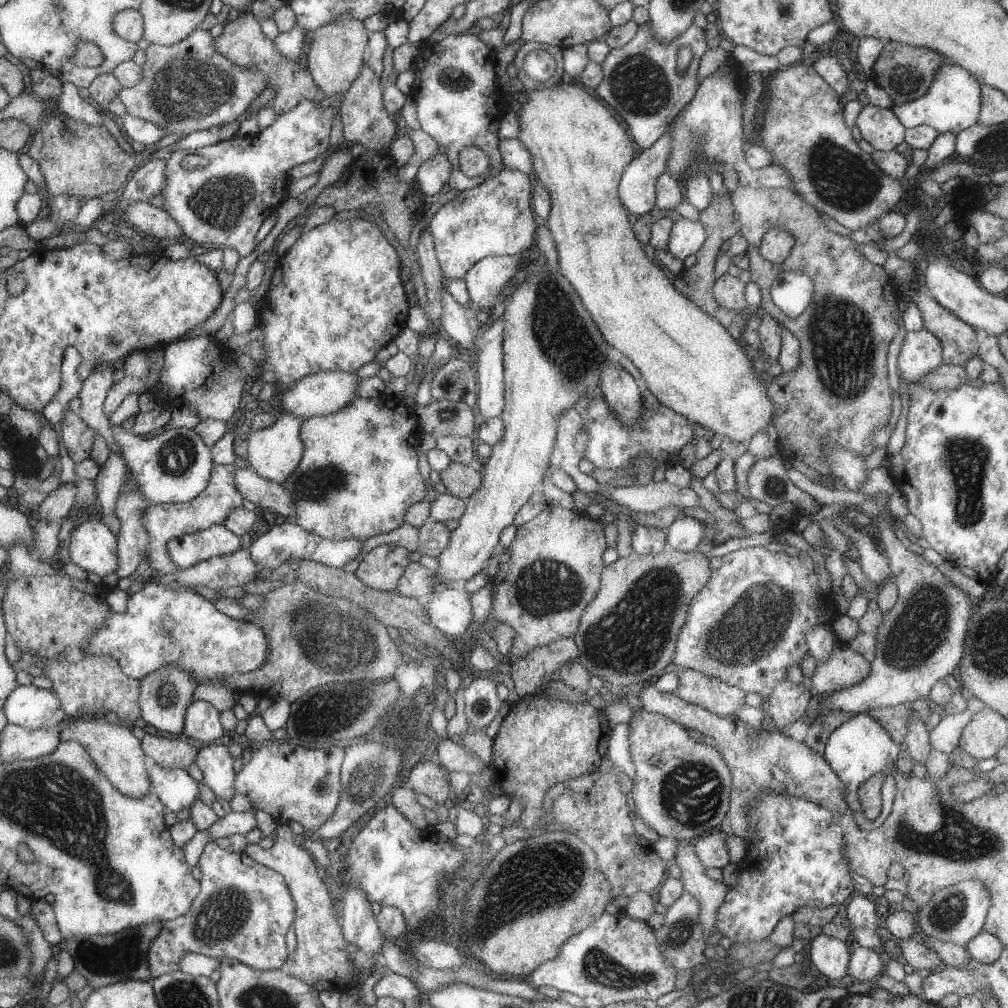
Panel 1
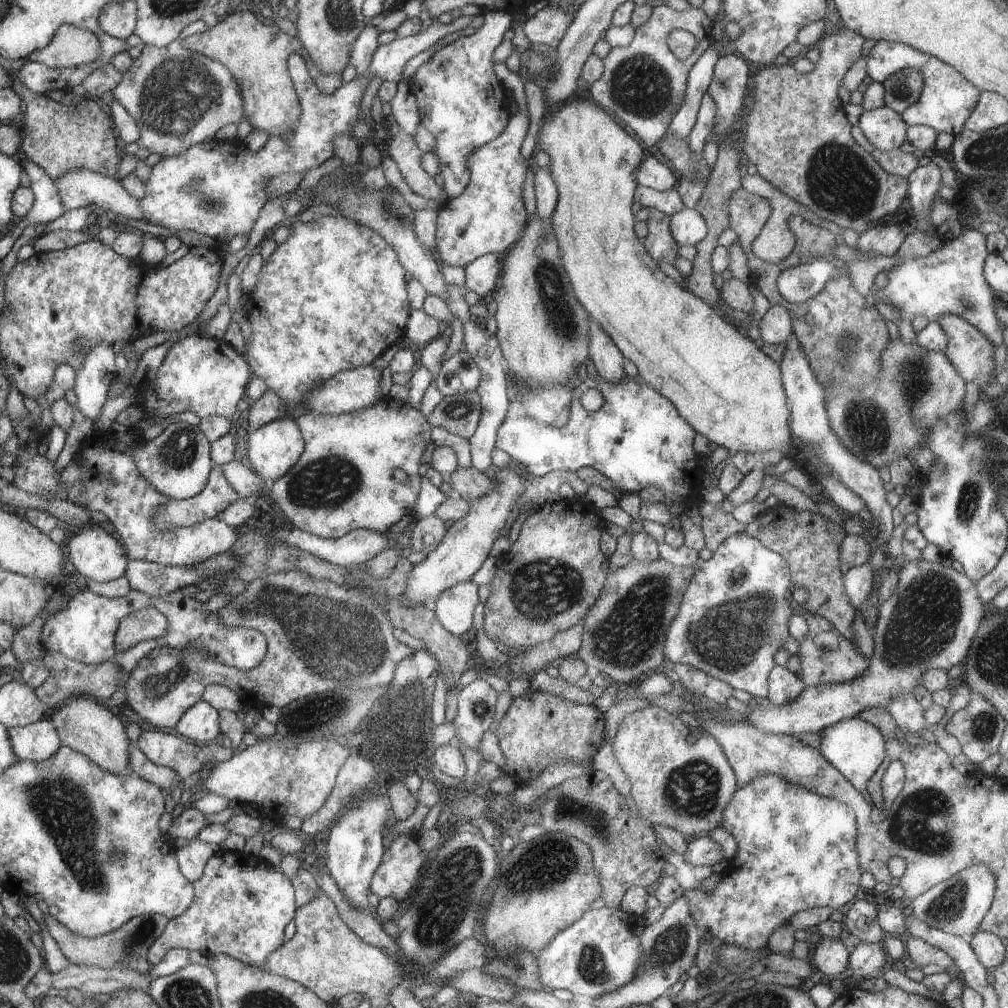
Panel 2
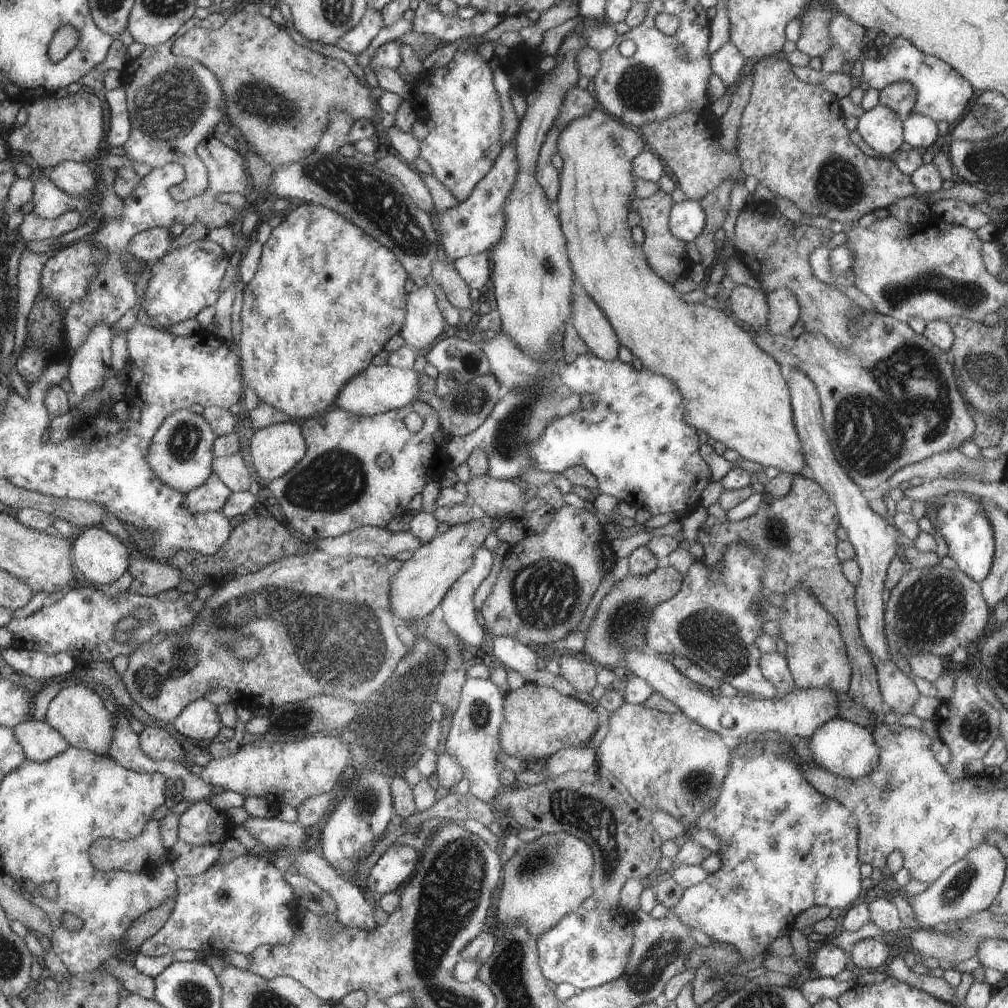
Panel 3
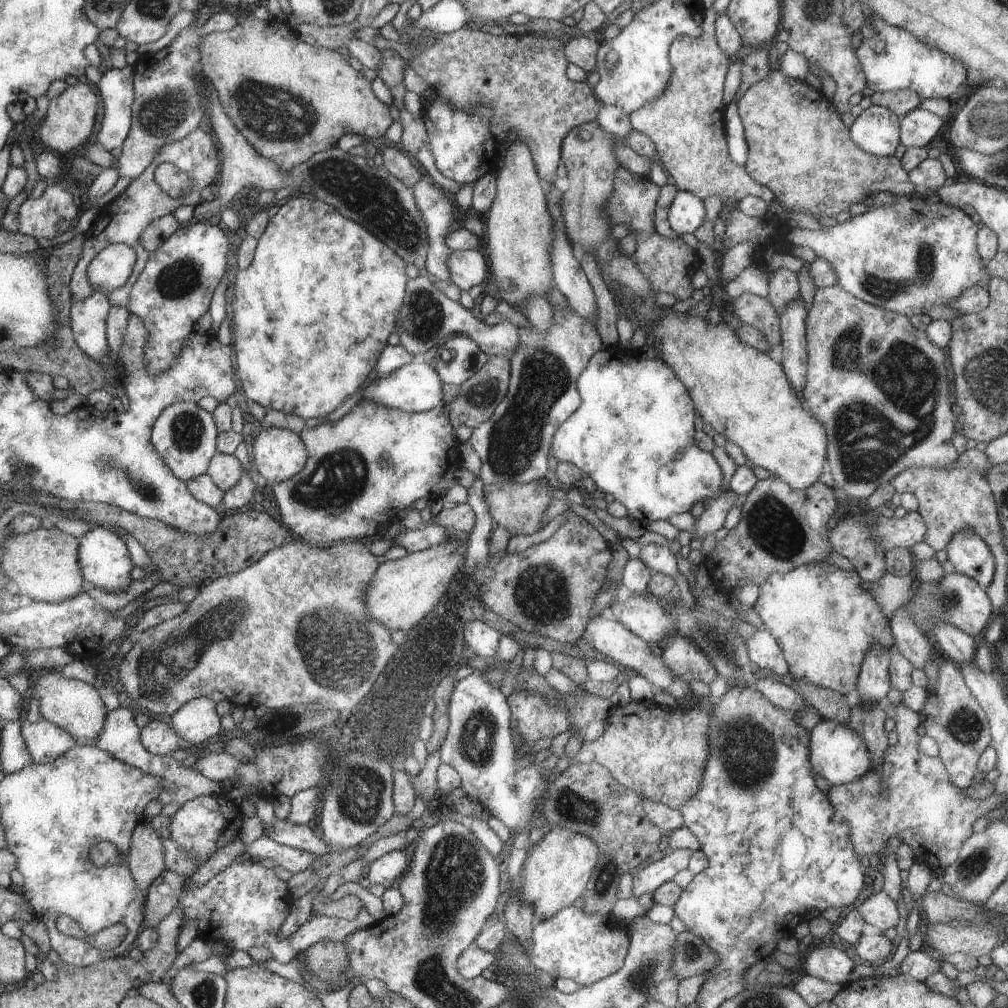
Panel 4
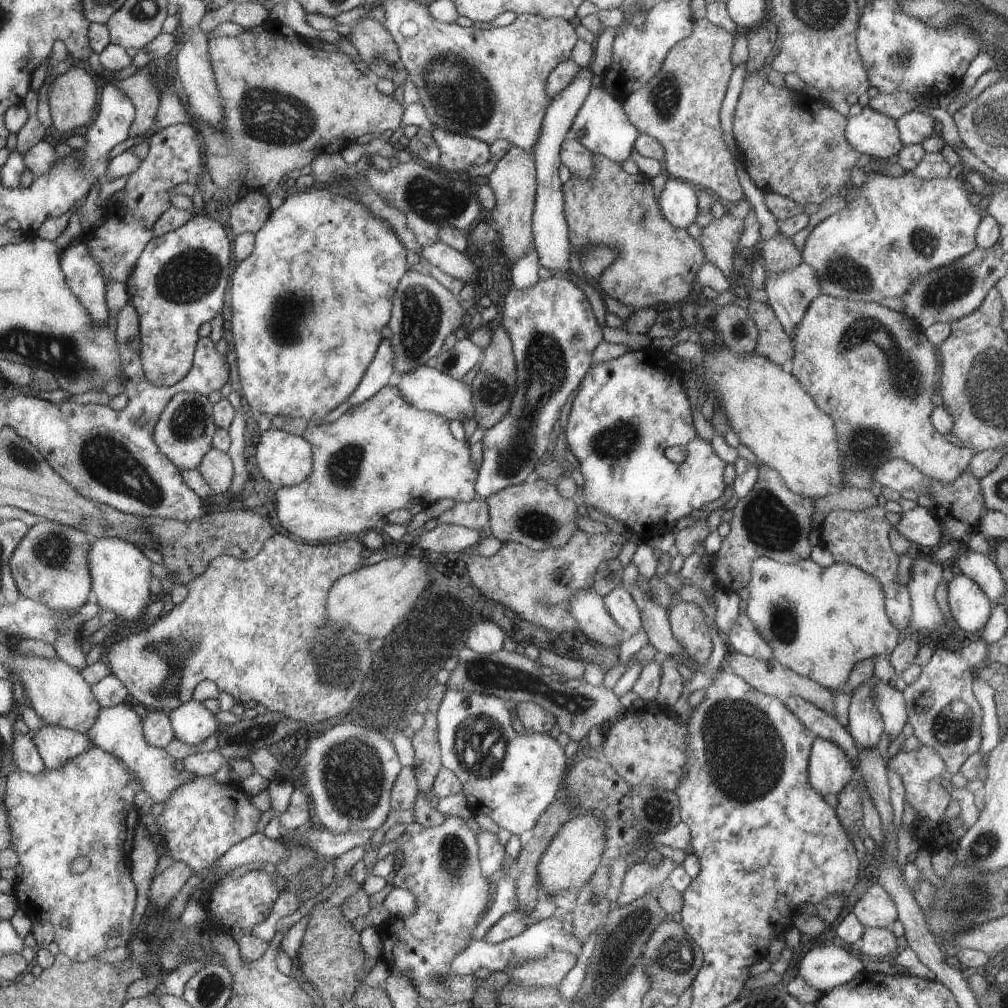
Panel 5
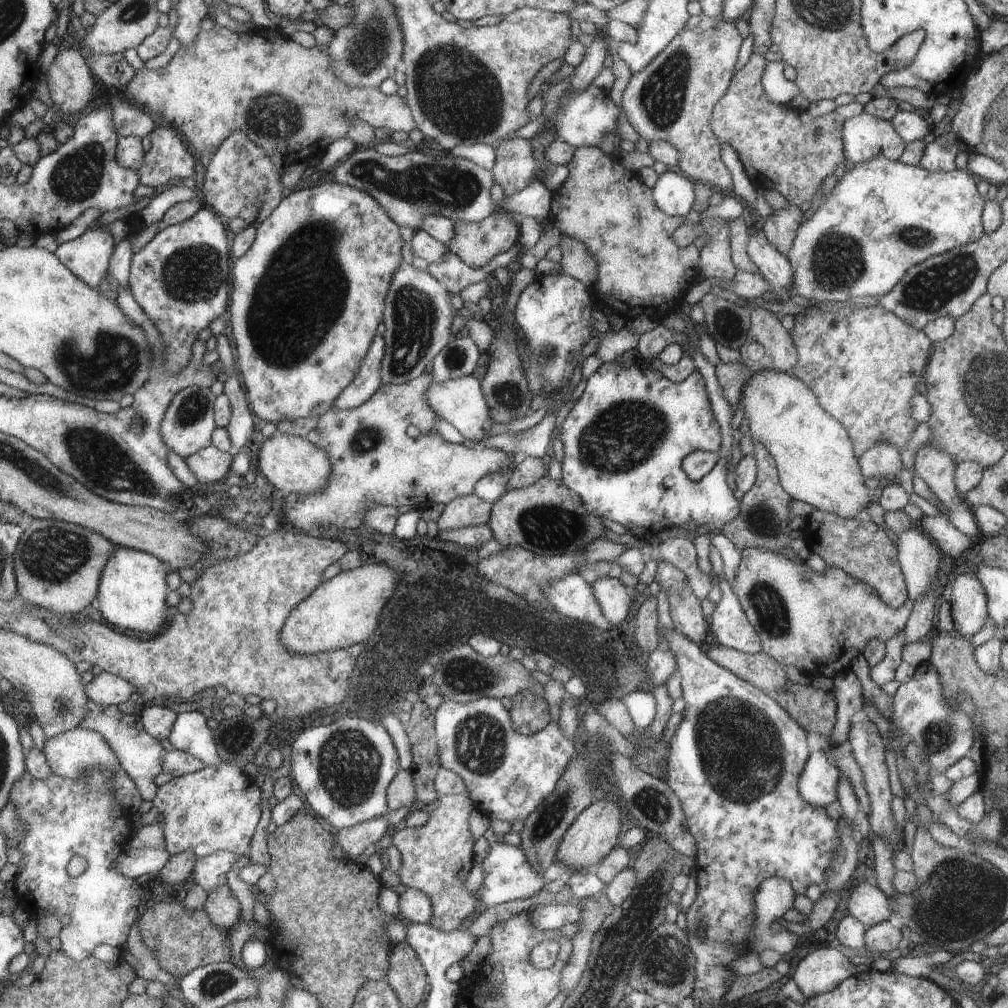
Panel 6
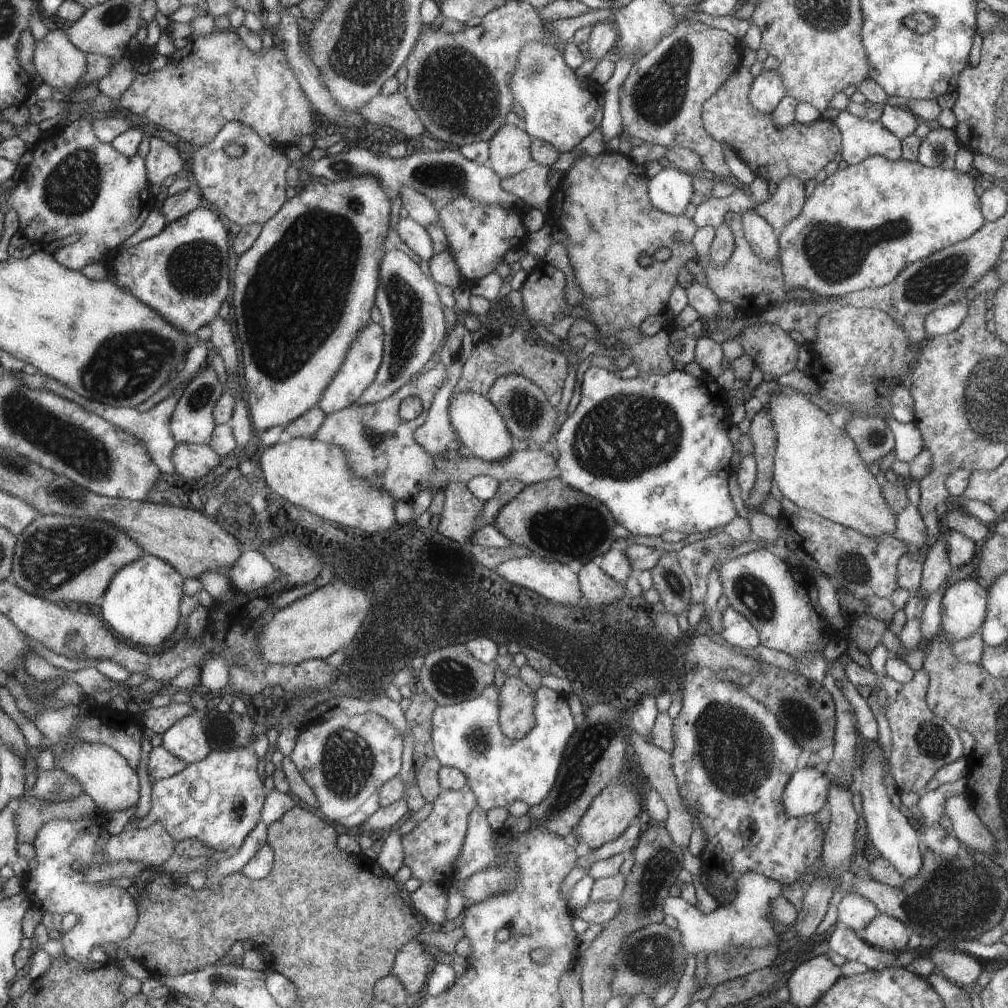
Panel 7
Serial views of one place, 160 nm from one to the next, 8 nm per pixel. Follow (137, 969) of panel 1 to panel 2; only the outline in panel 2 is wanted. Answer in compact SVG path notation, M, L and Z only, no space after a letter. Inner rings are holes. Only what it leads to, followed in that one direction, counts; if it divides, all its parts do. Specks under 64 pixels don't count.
M43 914L43 916L50 936L71 964L82 964L103 970L110 970L112 966L122 966L122 968L148 975L151 975L150 964L147 960L148 950L164 932L164 928L169 922L166 916L146 914L146 916L132 918L130 922L126 922L126 926L122 926L121 929L114 930L109 934L86 938L67 930L53 915Z

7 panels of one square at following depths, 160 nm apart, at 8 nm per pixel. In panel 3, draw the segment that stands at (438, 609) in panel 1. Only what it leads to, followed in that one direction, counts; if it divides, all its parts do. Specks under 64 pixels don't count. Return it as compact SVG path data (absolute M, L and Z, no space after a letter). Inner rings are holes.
M484 546L474 554L473 566L461 578L458 578L457 583L445 595L442 602L442 614L444 615L443 622L448 626L448 629L457 637L472 644L472 646L481 646L485 642L486 631L482 626L482 622L478 622L479 613L475 611L473 604L473 595L484 580L490 576L493 565L493 553L489 552Z

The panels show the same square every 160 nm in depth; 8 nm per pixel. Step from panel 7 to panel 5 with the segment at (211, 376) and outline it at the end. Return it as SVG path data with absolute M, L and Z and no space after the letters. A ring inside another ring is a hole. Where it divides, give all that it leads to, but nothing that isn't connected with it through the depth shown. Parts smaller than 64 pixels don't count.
M182 391L169 400L157 422L154 438L162 453L182 471L197 469L205 454L213 448L213 434L217 430L213 421L213 404L206 395Z

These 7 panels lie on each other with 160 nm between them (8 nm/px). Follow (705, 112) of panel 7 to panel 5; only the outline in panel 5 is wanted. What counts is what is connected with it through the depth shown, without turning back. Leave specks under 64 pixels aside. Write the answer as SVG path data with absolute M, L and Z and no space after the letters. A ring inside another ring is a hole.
M766 68L746 75L733 120L734 138L737 142L737 150L739 151L742 162L744 162L745 169L748 171L750 178L752 178L759 189L762 189L765 193L781 194L782 196L803 205L821 205L824 200L828 200L828 198L832 198L832 196L838 196L842 188L850 187L851 174L854 169L862 169L866 175L870 173L880 173L883 175L901 177L905 173L905 170L898 163L890 163L887 159L875 159L874 157L869 157L868 155L859 153L845 137L845 128L847 125L846 117L838 113L838 111L830 105L824 104L823 100L818 97L812 98L812 92L811 95L809 95L807 91L797 91L796 89L786 87L786 85L783 87L774 86L769 81L769 74L766 74L764 70L766 70Z

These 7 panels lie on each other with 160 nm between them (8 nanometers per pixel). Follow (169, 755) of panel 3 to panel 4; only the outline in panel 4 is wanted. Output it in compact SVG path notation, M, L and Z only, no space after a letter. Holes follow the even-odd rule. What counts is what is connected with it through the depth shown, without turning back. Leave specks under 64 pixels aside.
M152 721L141 730L141 744L152 755L165 756L180 748L180 738L173 728L159 721Z

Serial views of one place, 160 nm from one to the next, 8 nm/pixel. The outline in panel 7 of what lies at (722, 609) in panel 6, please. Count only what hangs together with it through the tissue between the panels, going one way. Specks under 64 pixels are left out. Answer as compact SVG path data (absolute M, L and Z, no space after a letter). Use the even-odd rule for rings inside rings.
M732 605L721 612L721 632L724 640L740 650L752 650L759 644L759 631L746 618L742 616Z

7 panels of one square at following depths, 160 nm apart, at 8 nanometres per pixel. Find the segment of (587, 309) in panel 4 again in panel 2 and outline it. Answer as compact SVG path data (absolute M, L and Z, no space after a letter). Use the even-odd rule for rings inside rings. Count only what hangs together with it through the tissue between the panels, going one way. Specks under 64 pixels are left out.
M590 320L589 354L600 378L619 382L626 377L624 356L612 338L593 320Z

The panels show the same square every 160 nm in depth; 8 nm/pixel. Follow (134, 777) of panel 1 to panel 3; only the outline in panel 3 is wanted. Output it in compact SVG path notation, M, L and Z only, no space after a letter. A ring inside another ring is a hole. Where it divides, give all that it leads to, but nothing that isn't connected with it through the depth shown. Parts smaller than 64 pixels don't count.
M72 684L60 690L48 705L45 722L56 728L69 742L69 747L93 751L94 754L108 756L113 745L114 718L106 708L102 698L83 684Z

